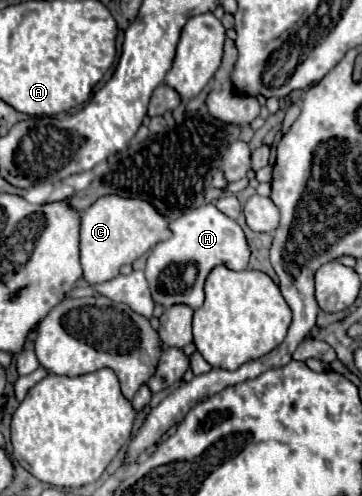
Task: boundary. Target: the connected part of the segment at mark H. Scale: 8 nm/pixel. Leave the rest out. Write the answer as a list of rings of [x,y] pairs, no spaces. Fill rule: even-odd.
[[[214,203],[192,209],[192,213],[184,213],[184,217],[172,221],[168,229],[172,235],[152,247],[144,269],[154,305],[160,305],[162,309],[172,305],[188,305],[198,309],[204,303],[202,285],[212,267],[226,265],[232,271],[242,271],[248,265],[250,247],[244,231],[234,219],[218,211]]]

